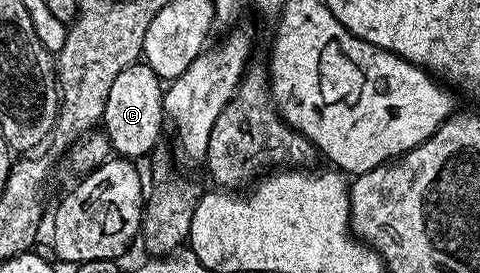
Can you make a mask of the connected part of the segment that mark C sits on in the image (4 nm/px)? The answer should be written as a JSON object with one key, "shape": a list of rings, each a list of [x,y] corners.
{"shape":[[[135,63],[124,67],[120,75],[116,75],[116,80],[112,82],[112,91],[108,91],[108,103],[104,103],[104,115],[100,122],[107,139],[110,141],[110,148],[119,158],[139,159],[145,155],[153,154],[159,144],[158,136],[164,129],[164,118],[162,116],[162,94],[164,92],[163,78],[152,71],[152,67],[145,63]]]}

